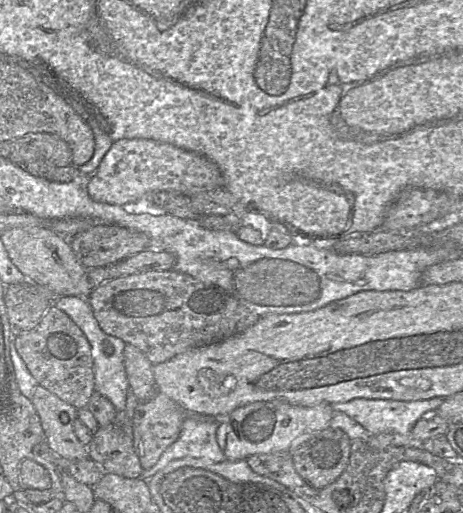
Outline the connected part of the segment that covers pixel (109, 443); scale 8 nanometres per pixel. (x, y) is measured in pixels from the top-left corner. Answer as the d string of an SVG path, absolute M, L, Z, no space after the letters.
M124 410L117 411L108 425L99 426L87 445L87 454L103 472L141 478L142 467L133 448L132 420Z

